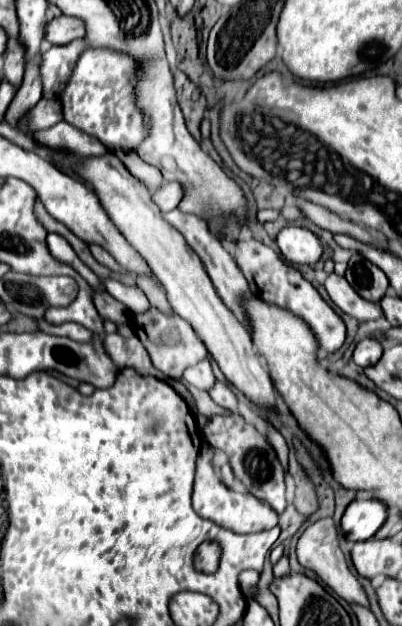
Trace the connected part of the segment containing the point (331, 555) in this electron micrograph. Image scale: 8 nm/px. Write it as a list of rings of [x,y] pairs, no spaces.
[[[330,517],[312,523],[312,525],[304,531],[304,535],[298,539],[296,555],[298,555],[298,561],[300,561],[302,567],[314,571],[314,573],[316,573],[328,587],[332,587],[344,601],[348,601],[350,605],[370,607],[368,597],[366,597],[362,585],[358,583],[358,579],[350,573],[350,569],[348,569],[348,565],[346,565],[344,553],[342,553],[340,547],[338,547],[338,531],[336,531],[334,521],[332,521]]]

